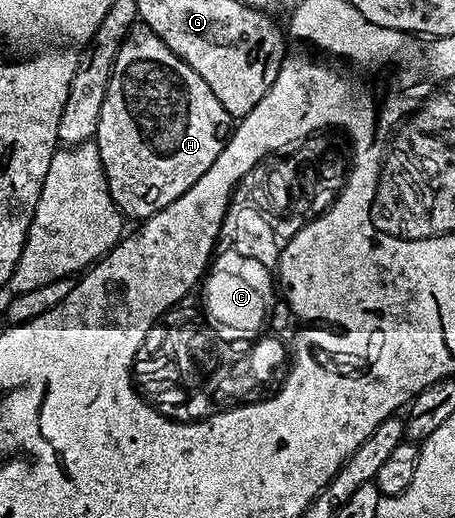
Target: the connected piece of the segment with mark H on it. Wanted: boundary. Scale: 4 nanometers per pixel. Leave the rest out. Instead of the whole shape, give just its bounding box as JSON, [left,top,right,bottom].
[95,22,231,222]

